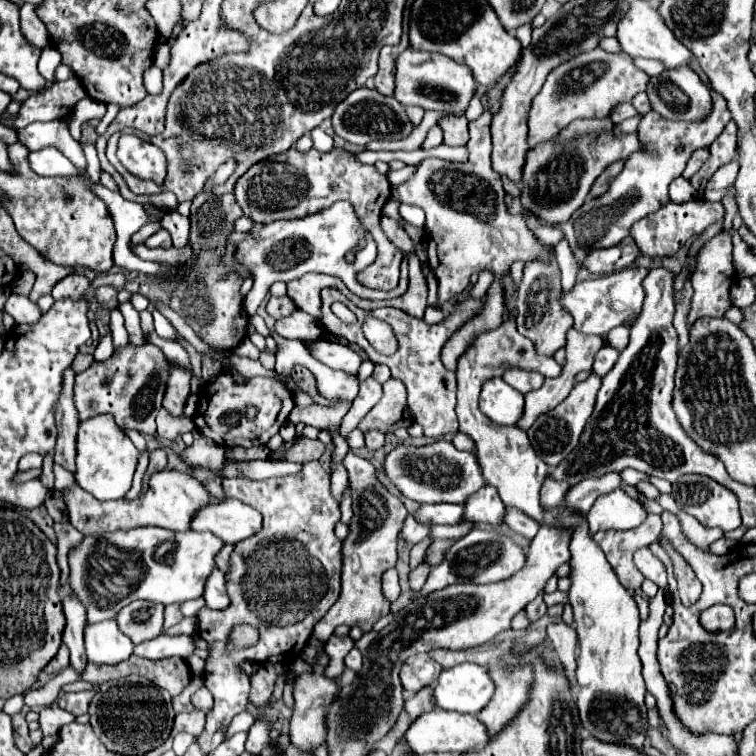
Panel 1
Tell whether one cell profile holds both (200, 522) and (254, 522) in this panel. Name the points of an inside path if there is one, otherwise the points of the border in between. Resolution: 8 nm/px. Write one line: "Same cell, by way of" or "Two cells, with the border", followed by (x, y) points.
Same cell, by way of (227, 523)

